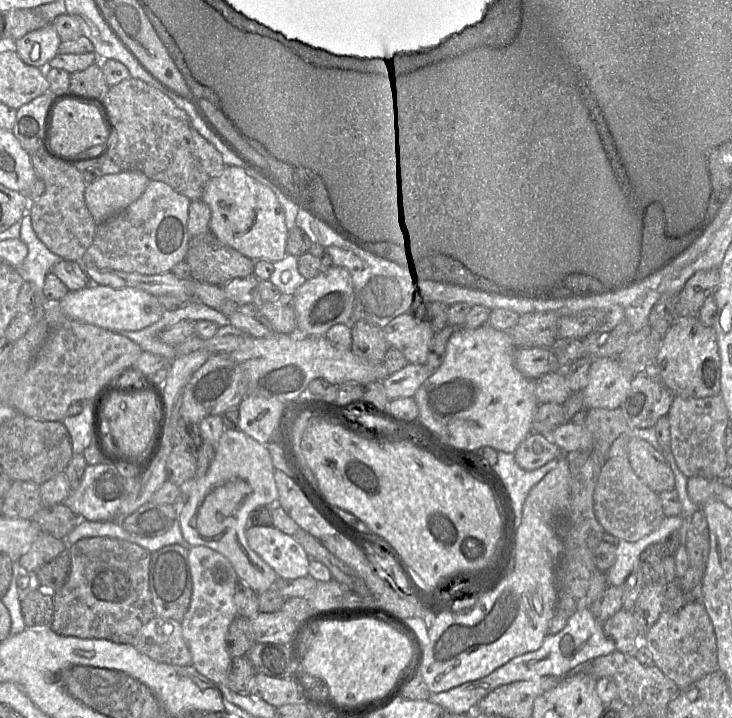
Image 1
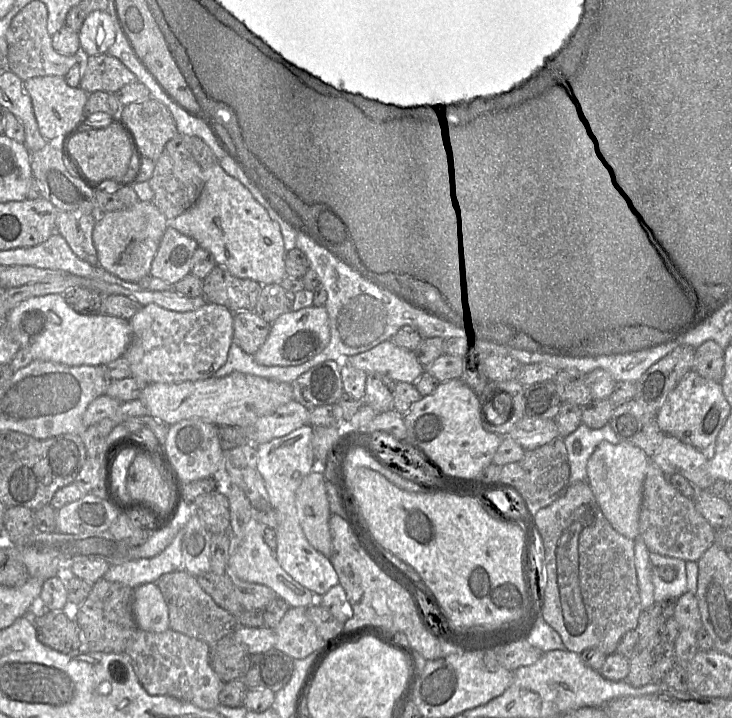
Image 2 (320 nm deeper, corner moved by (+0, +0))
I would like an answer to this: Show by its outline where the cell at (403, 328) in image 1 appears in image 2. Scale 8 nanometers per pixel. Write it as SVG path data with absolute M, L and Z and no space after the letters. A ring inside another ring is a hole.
M390 339L344 361L366 374L381 374L394 382L415 384L424 372L413 351L397 346Z

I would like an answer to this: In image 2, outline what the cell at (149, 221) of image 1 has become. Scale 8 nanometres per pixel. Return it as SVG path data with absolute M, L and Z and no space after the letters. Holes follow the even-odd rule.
M168 226L153 258L150 276L173 286L191 273L192 256L198 247L194 239Z

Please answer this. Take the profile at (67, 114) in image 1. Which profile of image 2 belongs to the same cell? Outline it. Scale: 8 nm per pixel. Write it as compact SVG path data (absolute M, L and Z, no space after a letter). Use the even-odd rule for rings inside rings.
M114 125L103 131L89 131L76 135L69 142L69 151L82 172L99 183L131 181L125 178L125 174L131 157L135 157L134 148L118 126Z

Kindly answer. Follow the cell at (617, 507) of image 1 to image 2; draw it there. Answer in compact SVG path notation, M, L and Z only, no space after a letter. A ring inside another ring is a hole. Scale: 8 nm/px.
M651 460L643 485L639 515L639 538L650 553L695 561L714 543L716 529L699 513L692 499L680 494L666 479L666 475Z

